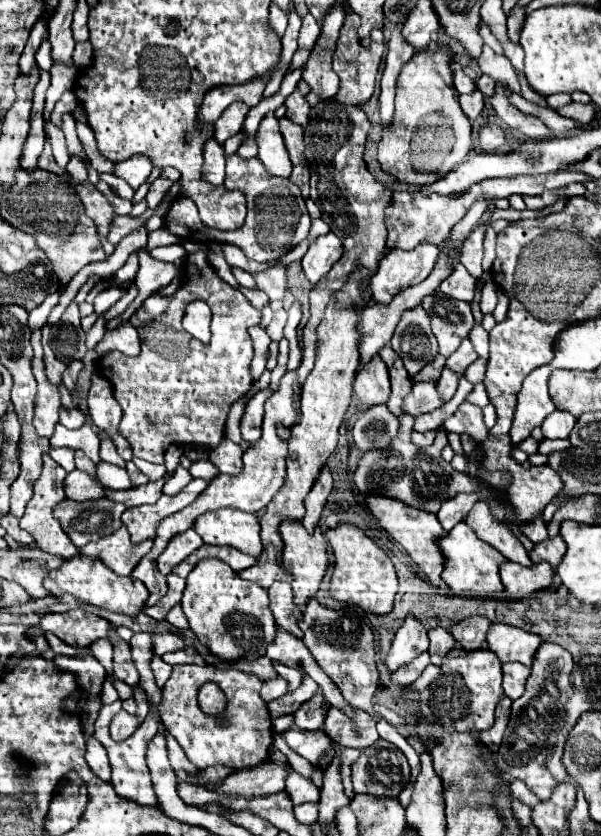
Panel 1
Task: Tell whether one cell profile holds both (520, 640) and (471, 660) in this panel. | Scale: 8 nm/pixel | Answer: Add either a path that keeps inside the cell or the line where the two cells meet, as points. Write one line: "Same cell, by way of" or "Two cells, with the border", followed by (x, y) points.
Two cells, with the border (484, 647), (488, 648), (490, 651), (492, 651), (492, 653), (495, 653), (498, 656), (498, 659), (500, 659), (500, 661), (503, 664)

